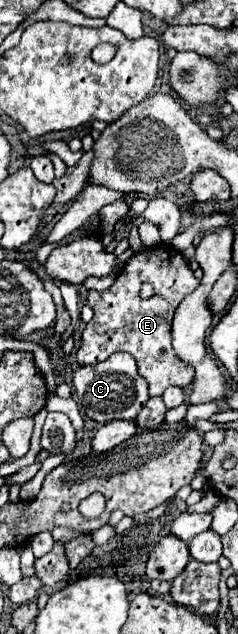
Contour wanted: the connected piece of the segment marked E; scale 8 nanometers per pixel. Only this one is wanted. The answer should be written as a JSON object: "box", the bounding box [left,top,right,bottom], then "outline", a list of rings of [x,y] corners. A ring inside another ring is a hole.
{"box":[77,246,199,396],"outline":[[[169,246],[149,248],[149,252],[135,254],[119,272],[115,284],[105,292],[91,290],[87,296],[87,304],[95,310],[93,320],[83,330],[83,342],[77,350],[77,362],[99,364],[107,360],[115,352],[127,352],[137,362],[137,372],[149,384],[149,396],[163,396],[169,386],[185,388],[193,382],[193,368],[181,362],[181,358],[173,352],[171,346],[171,322],[175,308],[181,300],[197,288],[199,280],[193,270],[183,260],[181,252]],[[151,282],[155,286],[155,296],[143,300],[139,296],[141,284]]]}

